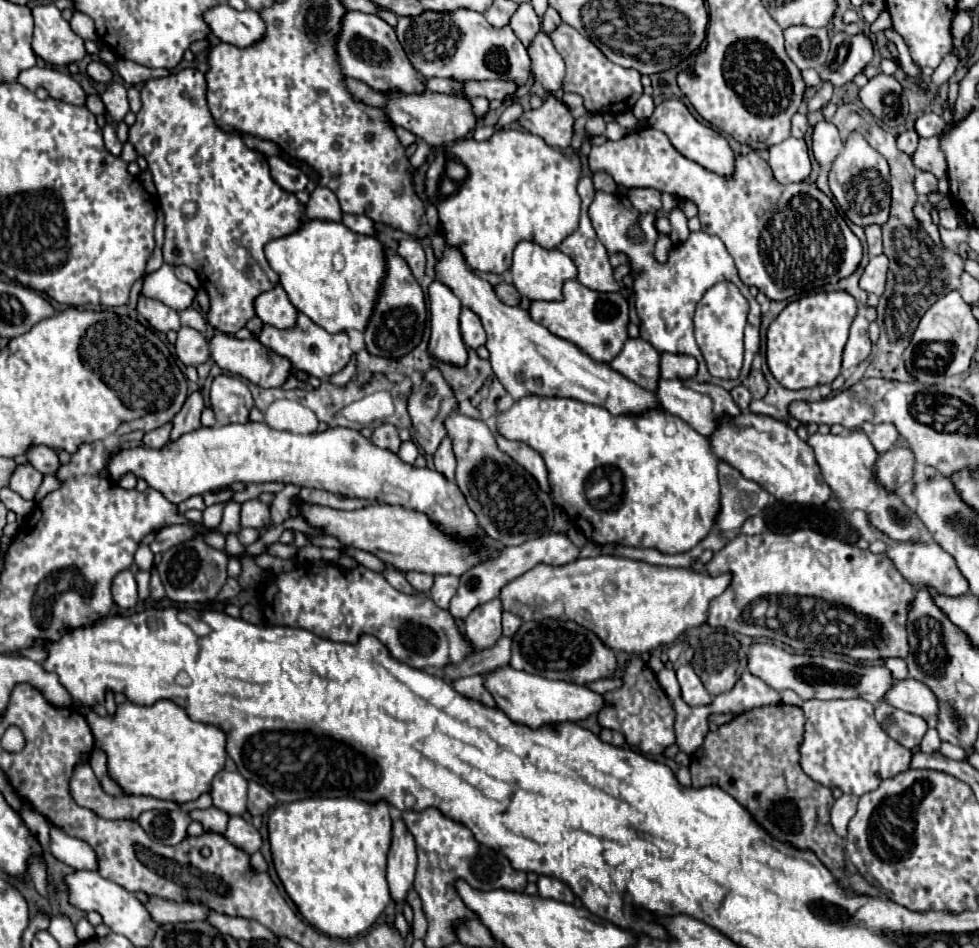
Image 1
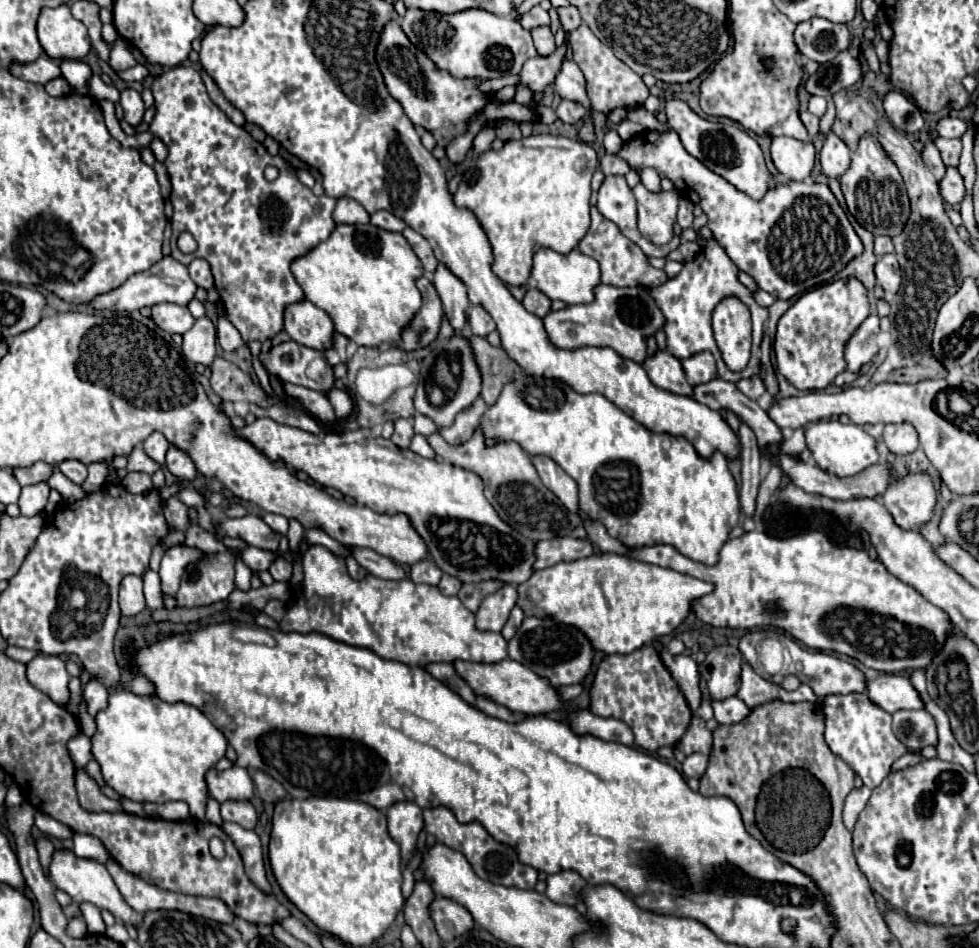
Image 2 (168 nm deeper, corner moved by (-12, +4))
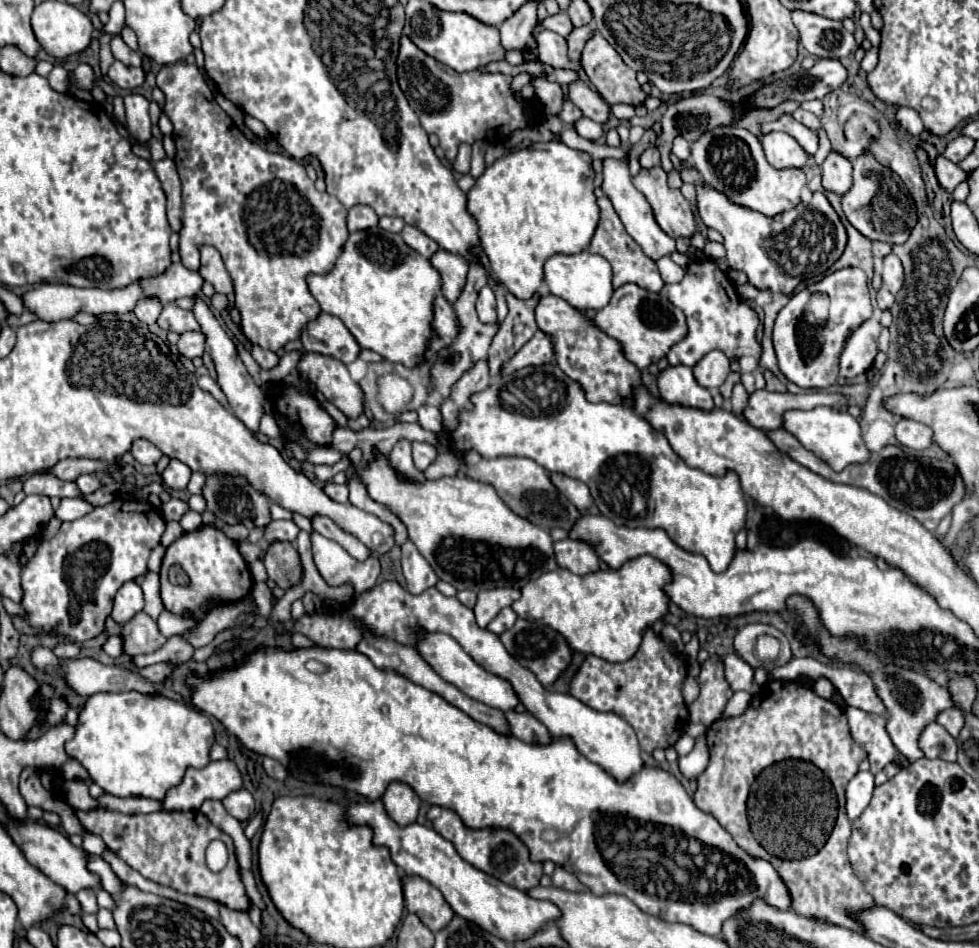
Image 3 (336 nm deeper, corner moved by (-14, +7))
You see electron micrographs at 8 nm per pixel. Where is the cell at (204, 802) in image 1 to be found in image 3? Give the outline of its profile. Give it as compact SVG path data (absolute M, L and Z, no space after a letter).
M239 789L239 791L229 793L229 795L223 799L223 805L225 805L225 809L229 811L229 815L233 815L233 817L239 819L239 821L251 819L251 815L253 815L253 811L255 811L253 795L251 795L247 789Z

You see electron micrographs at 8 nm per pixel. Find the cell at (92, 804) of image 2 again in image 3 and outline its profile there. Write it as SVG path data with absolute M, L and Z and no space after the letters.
M65 781L63 789L67 789L67 803L73 809L89 811L89 809L99 807L99 801L89 795L89 787L83 781Z

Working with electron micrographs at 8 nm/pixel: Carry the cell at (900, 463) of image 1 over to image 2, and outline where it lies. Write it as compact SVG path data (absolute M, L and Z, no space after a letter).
M781 456L781 468L783 472L791 478L791 482L799 488L803 488L805 492L809 494L821 494L821 496L827 496L827 498L833 498L833 500L851 500L851 498L877 498L885 488L887 484L891 482L891 472L893 472L893 466L887 464L887 462L879 462L879 464L873 464L869 466L867 470L855 474L855 476L849 476L849 478L837 478L833 474L827 474L823 472L819 466L813 466L813 464L803 464L799 462L799 458L793 458L793 456Z

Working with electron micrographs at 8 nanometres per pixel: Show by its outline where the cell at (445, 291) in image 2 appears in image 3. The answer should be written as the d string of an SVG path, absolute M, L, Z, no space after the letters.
M439 249L439 253L435 253L435 257L431 257L431 265L441 275L443 297L451 305L455 305L455 301L459 299L459 295L463 291L463 285L467 281L467 271L469 271L467 261L459 255L453 255L453 253L447 253L447 251Z

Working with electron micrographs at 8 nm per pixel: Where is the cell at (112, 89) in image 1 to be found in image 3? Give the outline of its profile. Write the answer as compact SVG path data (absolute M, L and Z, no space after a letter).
M131 93L125 97L125 113L127 113L127 129L139 141L145 143L151 137L151 121L149 121L149 101L143 95Z

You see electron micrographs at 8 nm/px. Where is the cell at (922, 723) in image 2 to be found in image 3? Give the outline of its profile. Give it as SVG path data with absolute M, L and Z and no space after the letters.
M935 721L923 727L923 731L919 735L919 749L929 759L935 759L935 757L939 757L943 761L955 761L957 759L955 739Z

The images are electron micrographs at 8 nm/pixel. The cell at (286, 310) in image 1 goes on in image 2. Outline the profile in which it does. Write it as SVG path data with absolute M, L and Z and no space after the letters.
M309 300L287 306L285 310L285 330L301 346L327 350L333 346L335 326L329 314Z

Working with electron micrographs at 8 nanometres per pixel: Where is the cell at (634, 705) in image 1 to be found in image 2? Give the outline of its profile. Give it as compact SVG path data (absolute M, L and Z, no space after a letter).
M649 644L627 656L613 654L601 660L589 690L589 706L597 716L613 716L625 722L635 734L635 744L651 754L661 746L675 746L691 722L691 710L677 682Z

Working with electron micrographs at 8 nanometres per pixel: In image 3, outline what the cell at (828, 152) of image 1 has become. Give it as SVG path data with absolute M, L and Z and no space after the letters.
M831 149L831 153L821 165L821 175L823 175L823 189L843 195L851 187L851 161Z

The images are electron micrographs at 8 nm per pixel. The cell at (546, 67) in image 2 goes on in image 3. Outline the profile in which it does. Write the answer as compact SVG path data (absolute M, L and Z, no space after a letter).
M585 25L585 27L579 27L579 29L573 29L567 37L567 53L569 53L569 59L571 61L579 61L581 59L581 51L583 51L583 45L587 41L587 37L591 37L591 27Z

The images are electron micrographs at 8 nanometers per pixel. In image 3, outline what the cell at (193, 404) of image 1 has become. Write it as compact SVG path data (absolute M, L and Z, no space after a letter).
M171 459L161 477L163 477L165 487L169 487L169 489L185 489L187 483L189 483L189 477L191 477L191 469L185 463L181 463L177 459Z

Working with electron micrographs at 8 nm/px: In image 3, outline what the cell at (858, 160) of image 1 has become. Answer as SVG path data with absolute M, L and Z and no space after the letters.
M871 151L861 153L853 161L853 185L843 195L841 203L843 203L845 217L849 219L849 223L855 229L859 229L865 237L869 237L873 241L885 241L889 245L907 241L907 237L917 221L915 203L913 203L905 183L889 167L883 167L871 155Z

